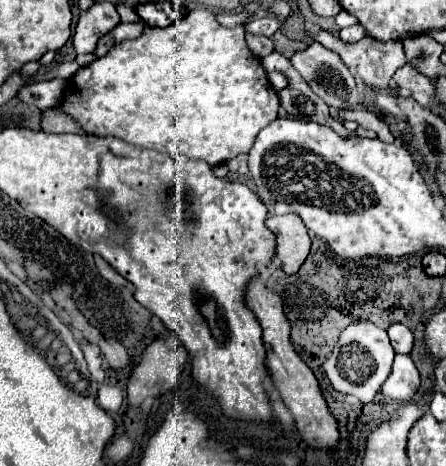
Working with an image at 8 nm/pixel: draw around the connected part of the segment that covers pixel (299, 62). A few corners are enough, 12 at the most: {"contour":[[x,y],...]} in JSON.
{"contour":[[320,42],[290,64],[332,108],[362,100],[340,56]]}

